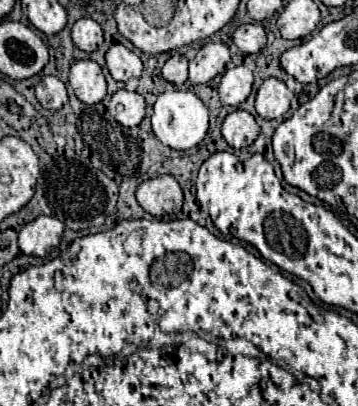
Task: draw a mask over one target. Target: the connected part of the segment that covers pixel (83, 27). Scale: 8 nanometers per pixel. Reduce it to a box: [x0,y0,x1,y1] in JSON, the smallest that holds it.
[72,18,104,52]

